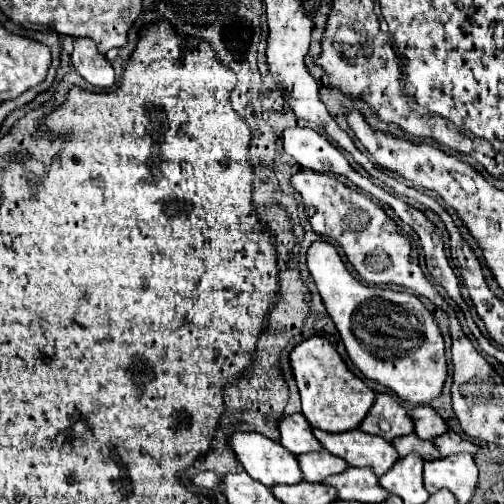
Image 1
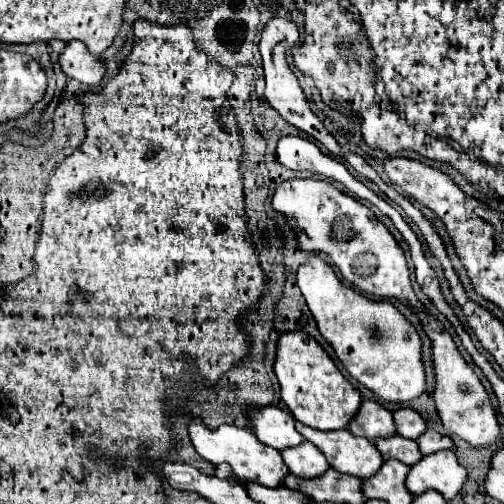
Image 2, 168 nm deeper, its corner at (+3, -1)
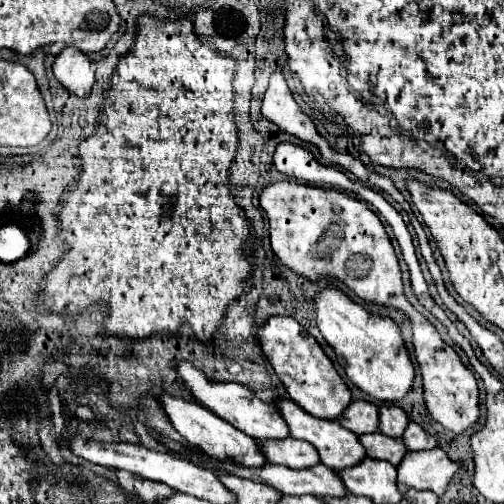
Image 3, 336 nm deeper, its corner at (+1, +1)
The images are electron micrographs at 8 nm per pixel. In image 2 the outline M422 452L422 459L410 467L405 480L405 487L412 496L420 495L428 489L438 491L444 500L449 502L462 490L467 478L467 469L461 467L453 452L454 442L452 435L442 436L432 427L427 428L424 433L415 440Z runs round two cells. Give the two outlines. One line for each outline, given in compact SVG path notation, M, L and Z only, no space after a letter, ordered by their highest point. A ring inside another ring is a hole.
M432 427L427 428L415 441L418 443L418 448L420 448L423 456L442 450L453 450L455 445L452 435L442 436Z
M442 450L424 455L410 467L405 487L412 496L428 489L438 491L449 502L462 490L467 478L467 469L461 467L453 450Z

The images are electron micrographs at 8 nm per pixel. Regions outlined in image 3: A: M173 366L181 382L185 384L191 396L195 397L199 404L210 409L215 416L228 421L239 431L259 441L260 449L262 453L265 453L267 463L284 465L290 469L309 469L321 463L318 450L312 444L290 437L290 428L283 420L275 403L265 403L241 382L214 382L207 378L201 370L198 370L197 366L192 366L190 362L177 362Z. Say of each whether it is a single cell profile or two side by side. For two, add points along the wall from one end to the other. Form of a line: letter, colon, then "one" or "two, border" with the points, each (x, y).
A: two, border (289, 437), (261, 440), (259, 442)

